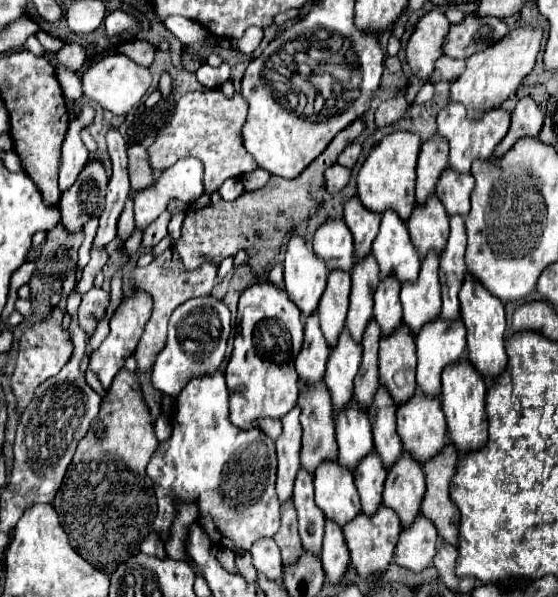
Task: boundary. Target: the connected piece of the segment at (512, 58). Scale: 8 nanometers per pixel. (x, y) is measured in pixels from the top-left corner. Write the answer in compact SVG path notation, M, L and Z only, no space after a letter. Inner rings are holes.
M518 27L512 29L508 37L498 41L498 45L492 45L482 53L474 53L474 57L466 59L464 73L450 85L448 101L464 105L470 121L480 119L490 109L502 107L502 103L518 91L522 79L532 71L536 55L540 51L540 41L542 41L542 29Z

